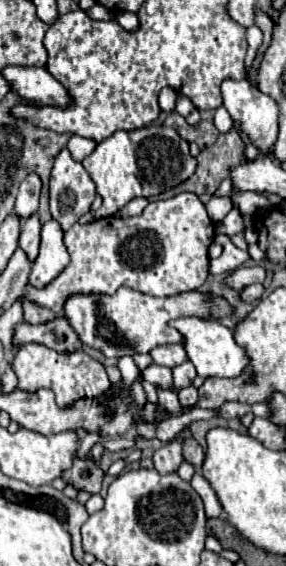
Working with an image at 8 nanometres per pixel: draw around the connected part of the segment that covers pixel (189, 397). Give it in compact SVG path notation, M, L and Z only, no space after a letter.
M187 386L187 388L183 388L183 390L175 390L175 388L173 388L173 392L177 392L177 394L179 394L179 400L181 400L181 406L183 406L183 408L191 410L191 408L195 408L195 406L197 406L199 392L197 392L197 388L195 388L195 386Z

